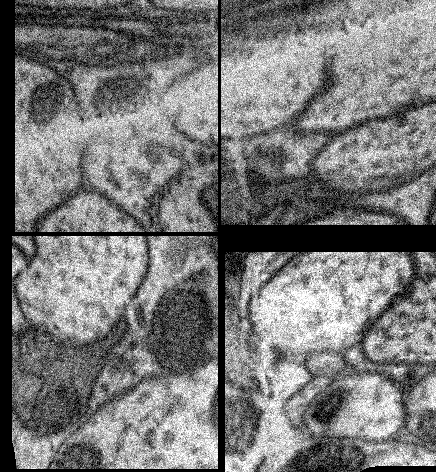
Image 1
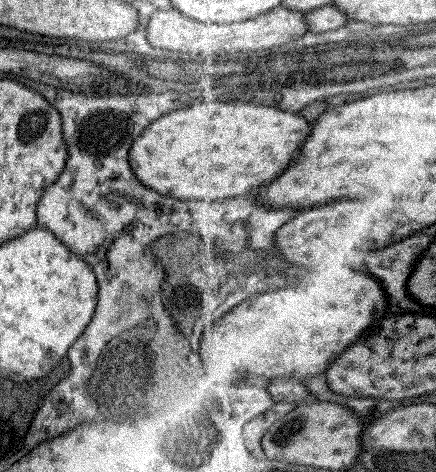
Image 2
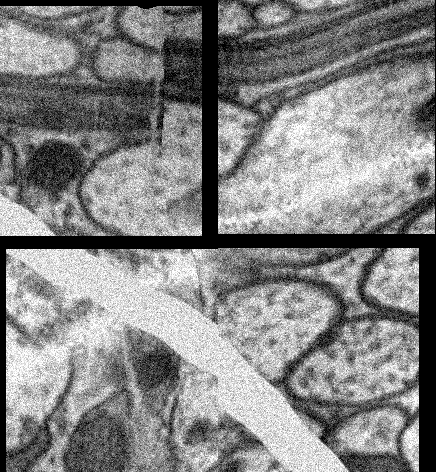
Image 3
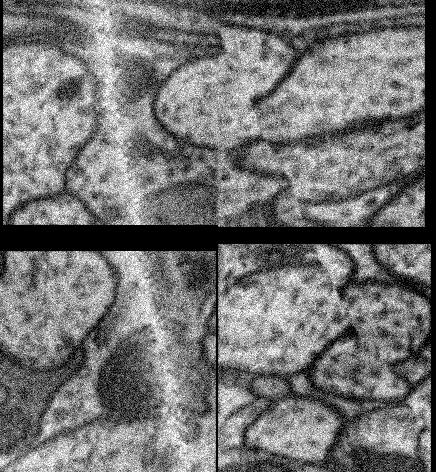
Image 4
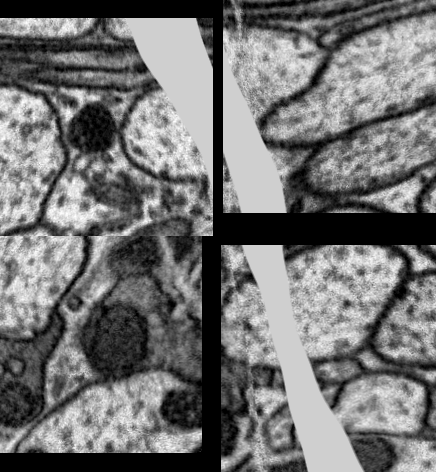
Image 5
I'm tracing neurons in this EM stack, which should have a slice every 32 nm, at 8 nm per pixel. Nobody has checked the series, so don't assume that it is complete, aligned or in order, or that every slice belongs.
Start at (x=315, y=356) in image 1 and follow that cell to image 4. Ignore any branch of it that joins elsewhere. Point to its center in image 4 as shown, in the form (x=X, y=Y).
(x=268, y=387)

